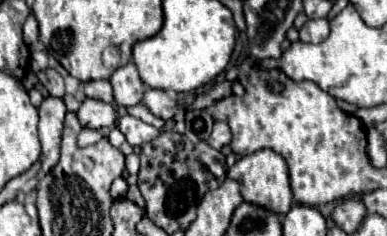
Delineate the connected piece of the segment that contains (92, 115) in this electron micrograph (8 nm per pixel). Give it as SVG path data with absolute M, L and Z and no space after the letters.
M86 98L78 110L80 124L94 130L116 124L116 118L118 118L118 106L114 102L108 104L108 102L98 102L94 98Z

